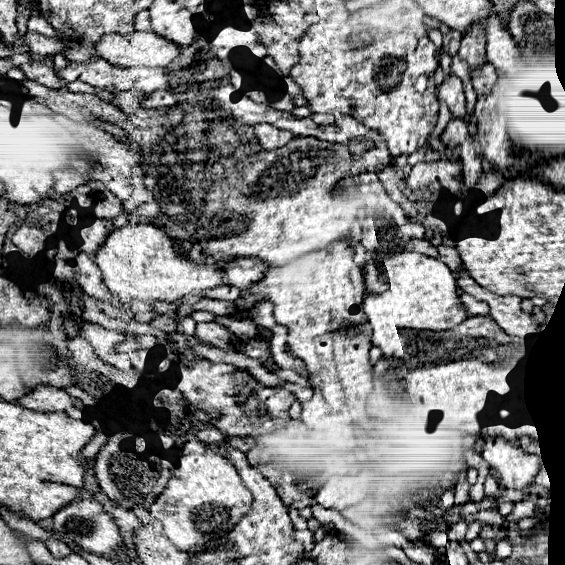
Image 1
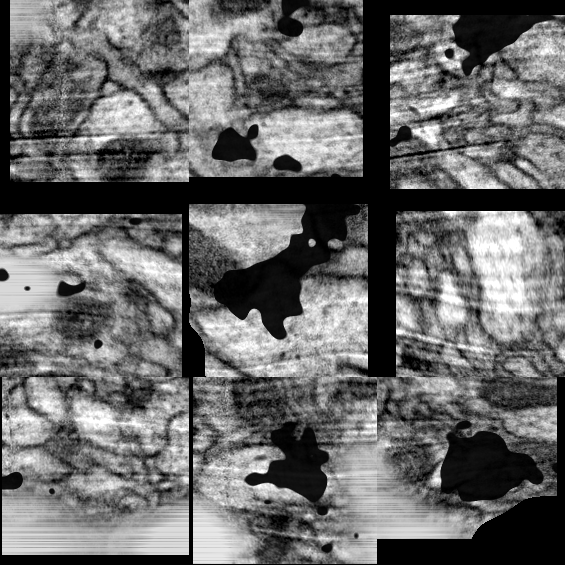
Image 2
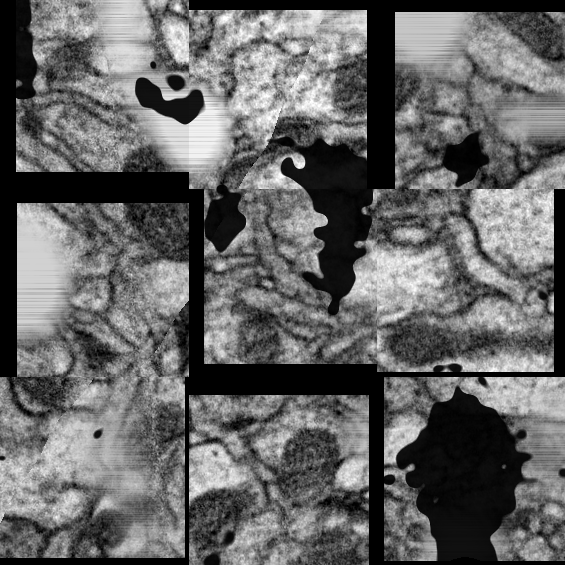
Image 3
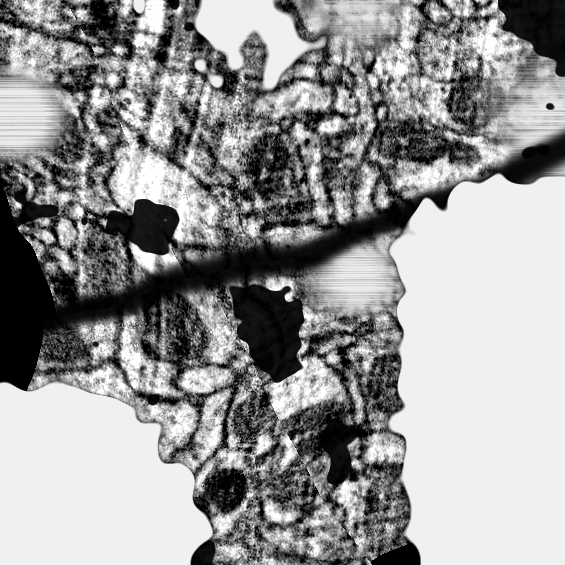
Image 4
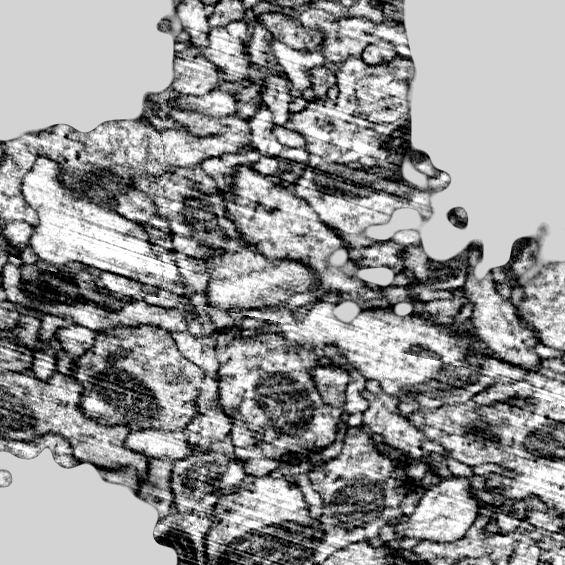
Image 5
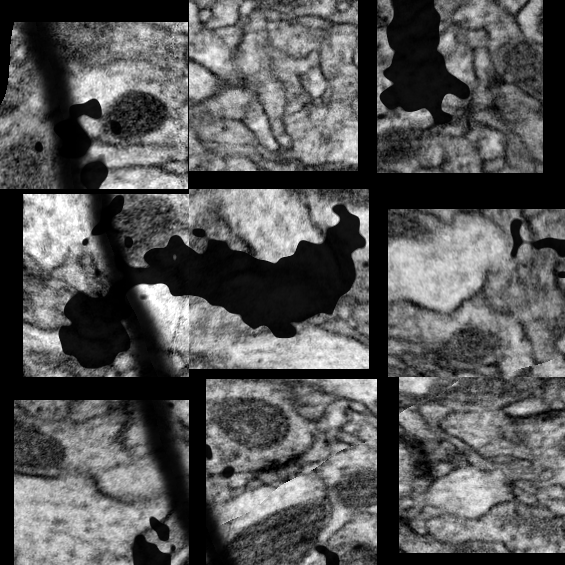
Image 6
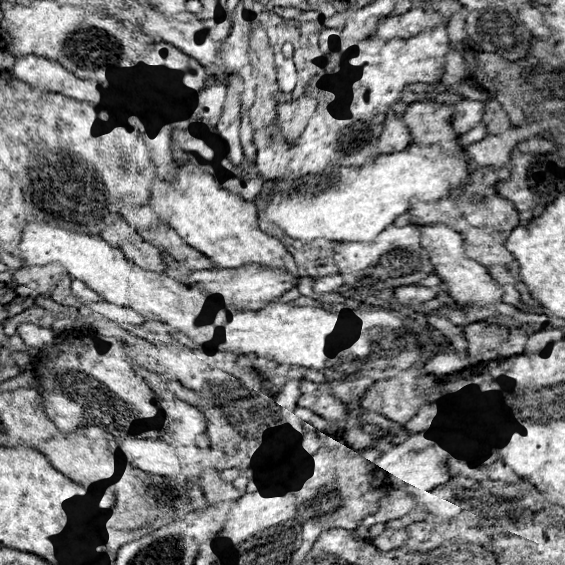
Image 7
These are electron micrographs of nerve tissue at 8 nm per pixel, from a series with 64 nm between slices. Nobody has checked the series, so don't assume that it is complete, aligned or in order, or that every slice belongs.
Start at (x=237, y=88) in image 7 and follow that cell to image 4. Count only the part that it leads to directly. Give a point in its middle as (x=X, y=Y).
(x=344, y=102)

